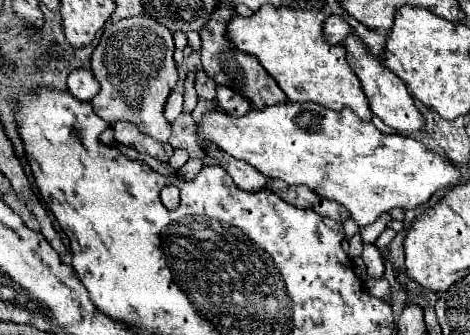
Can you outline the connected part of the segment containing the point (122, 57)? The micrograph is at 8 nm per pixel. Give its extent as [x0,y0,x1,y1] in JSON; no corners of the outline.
[90,17,178,141]

